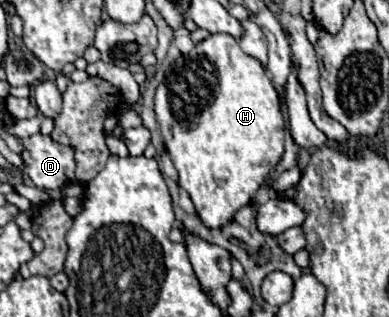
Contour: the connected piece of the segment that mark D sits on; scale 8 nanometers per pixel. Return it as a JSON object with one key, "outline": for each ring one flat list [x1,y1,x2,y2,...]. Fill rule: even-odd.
{"outline":[[30,135,26,139,18,139,24,147,22,151,22,173,30,177,30,181,38,189,46,191,62,191,68,183,74,183,74,147,62,145,54,141,50,135]]}

